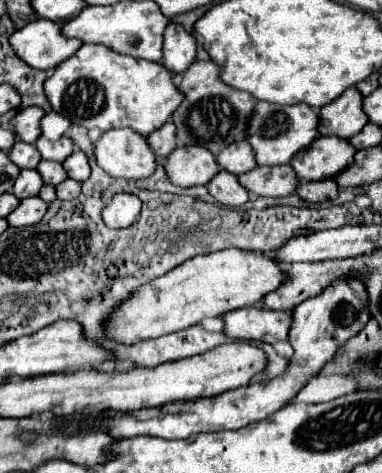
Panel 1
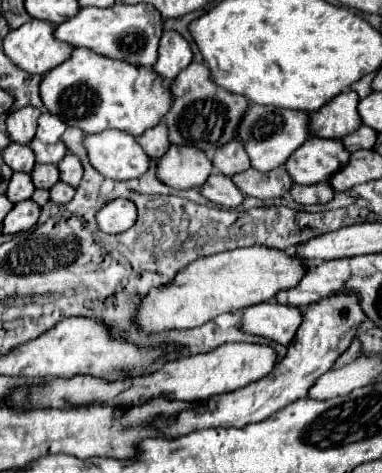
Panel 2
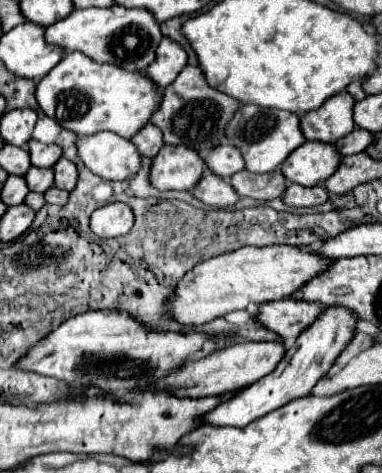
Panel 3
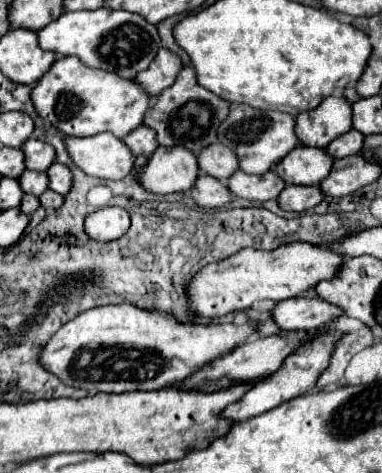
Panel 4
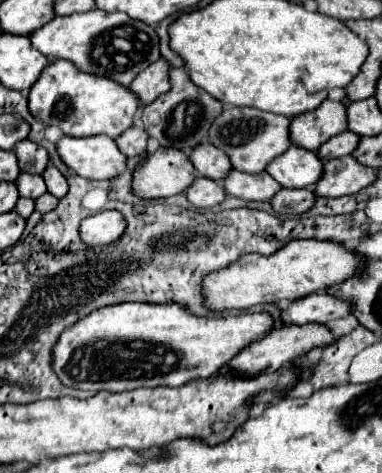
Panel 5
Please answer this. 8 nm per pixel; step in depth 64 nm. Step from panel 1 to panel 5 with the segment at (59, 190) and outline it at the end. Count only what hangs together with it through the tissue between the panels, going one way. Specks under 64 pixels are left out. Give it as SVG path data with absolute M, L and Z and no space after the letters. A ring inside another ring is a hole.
M46 192L44 196L40 196L40 198L36 200L36 210L40 210L40 212L50 212L50 210L56 208L58 202L60 202L60 200L58 200L56 196L52 196L50 192Z

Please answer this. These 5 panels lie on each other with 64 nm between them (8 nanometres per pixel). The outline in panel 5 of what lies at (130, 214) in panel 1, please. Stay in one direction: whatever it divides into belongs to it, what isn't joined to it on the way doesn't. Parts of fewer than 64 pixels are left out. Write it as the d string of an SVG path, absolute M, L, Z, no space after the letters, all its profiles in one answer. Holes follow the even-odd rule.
M102 210L82 220L80 236L86 246L106 246L118 240L126 230L126 220L118 210Z

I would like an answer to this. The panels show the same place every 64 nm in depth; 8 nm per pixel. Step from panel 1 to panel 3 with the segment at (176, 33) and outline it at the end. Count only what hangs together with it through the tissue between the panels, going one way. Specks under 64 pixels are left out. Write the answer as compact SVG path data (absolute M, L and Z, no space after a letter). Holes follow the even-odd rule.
M164 36L160 46L156 48L156 60L144 70L144 74L152 78L160 88L166 88L176 80L176 76L186 64L188 64L186 50L176 40Z

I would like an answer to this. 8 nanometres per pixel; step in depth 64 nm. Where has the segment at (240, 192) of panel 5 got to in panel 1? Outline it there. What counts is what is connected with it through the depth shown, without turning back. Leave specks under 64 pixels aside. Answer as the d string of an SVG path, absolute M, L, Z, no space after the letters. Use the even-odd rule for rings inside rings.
M290 164L264 166L264 168L258 166L246 174L240 174L238 180L252 194L258 194L258 196L290 196L296 192L296 188L300 184L300 180L296 180L296 172L292 172Z

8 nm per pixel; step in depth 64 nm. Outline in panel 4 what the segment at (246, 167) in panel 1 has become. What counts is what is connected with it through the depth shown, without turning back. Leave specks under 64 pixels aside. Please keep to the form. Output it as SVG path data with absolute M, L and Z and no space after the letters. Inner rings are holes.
M212 144L204 148L198 156L198 166L206 174L226 182L232 172L236 172L240 166L236 162L236 154L230 148L224 148L224 144Z

